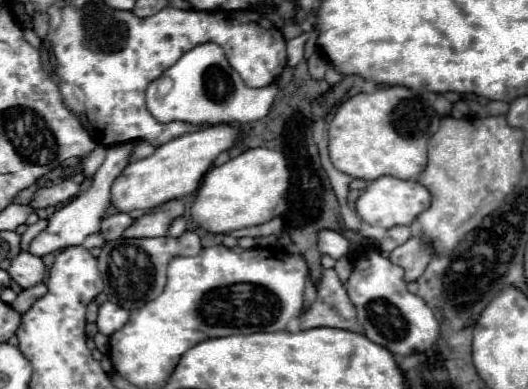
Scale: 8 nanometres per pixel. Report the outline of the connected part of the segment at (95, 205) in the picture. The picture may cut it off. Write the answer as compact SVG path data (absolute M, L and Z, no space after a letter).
M126 142L126 144L120 144L120 146L110 146L106 150L106 160L104 164L98 168L98 172L94 174L94 182L90 186L90 190L78 194L74 200L70 200L68 204L64 204L52 218L50 218L50 224L46 230L42 230L30 244L30 250L32 254L36 256L44 256L48 252L56 252L56 250L62 250L66 246L78 246L84 242L86 236L98 232L100 228L100 222L102 222L102 216L106 212L106 208L110 206L110 186L114 182L114 178L128 166L130 162L130 150L132 150L134 142Z

